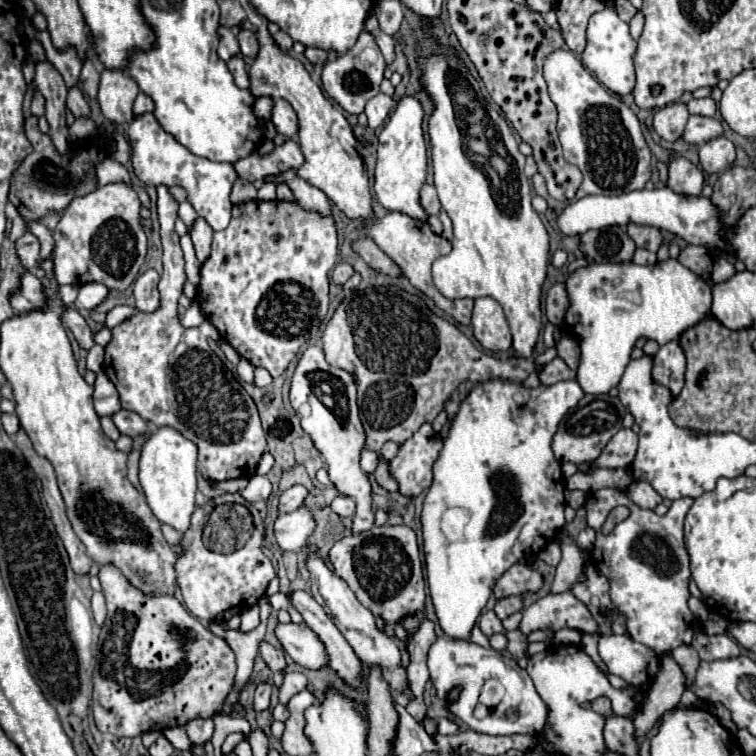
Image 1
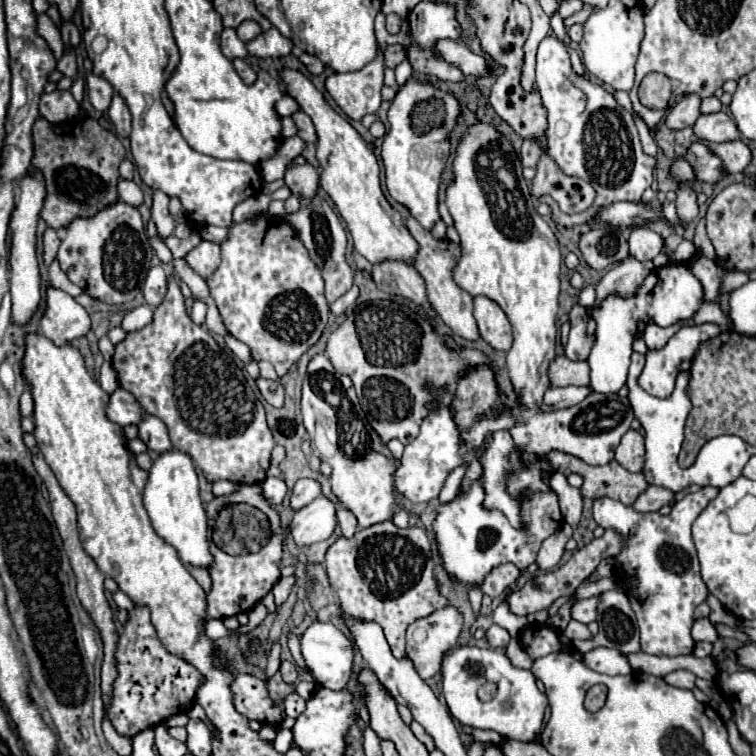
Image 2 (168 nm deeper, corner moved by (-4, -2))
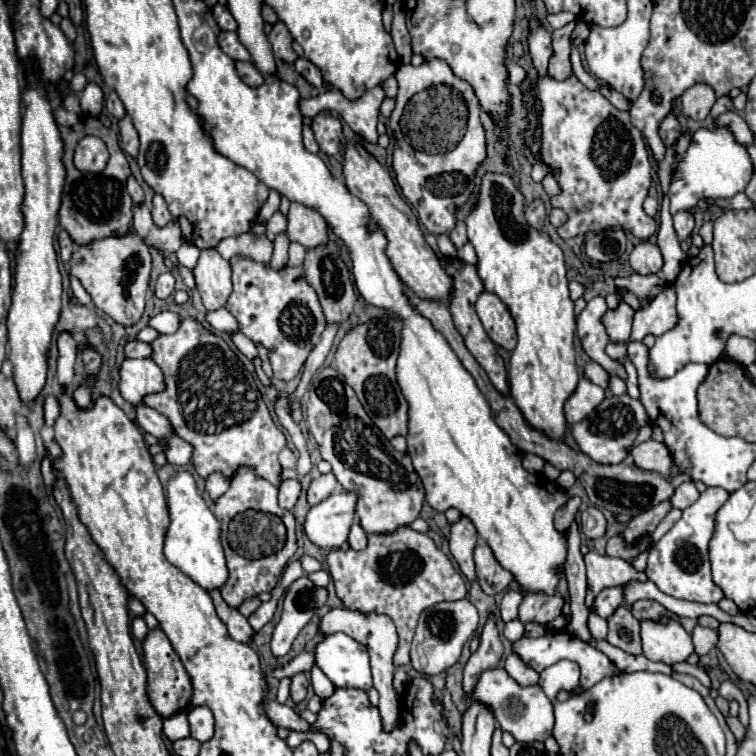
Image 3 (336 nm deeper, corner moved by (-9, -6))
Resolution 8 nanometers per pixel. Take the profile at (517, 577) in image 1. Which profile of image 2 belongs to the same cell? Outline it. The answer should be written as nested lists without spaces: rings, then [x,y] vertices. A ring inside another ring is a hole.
[[[504,564],[502,568],[494,568],[494,572],[490,572],[490,576],[486,576],[486,580],[482,582],[482,592],[492,598],[498,598],[516,584],[518,576],[520,570],[514,564]]]

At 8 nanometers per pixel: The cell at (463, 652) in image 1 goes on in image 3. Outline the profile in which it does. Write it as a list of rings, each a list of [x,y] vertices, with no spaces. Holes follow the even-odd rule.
[[[495,668],[491,672],[483,672],[479,684],[475,686],[473,696],[481,704],[487,704],[495,712],[497,724],[515,736],[517,742],[545,742],[553,732],[553,706],[551,700],[539,686],[519,686],[503,668]]]

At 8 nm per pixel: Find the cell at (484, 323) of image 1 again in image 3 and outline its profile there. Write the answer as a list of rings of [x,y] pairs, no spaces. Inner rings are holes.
[[[483,292],[475,304],[479,320],[489,334],[489,338],[499,344],[505,350],[513,350],[517,344],[517,334],[515,334],[515,322],[507,310],[507,306],[499,300],[497,294],[493,292]]]

